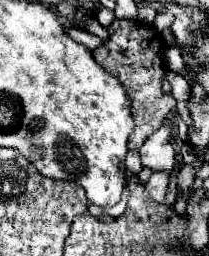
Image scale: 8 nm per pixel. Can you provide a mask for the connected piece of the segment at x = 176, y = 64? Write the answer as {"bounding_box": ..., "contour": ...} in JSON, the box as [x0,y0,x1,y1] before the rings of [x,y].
{"bounding_box":[166,46,184,72],"contour":[[[170,46],[168,50],[166,50],[166,64],[168,64],[168,68],[174,72],[174,70],[178,70],[178,72],[182,72],[184,70],[184,62],[180,60],[182,56],[180,56],[180,50],[176,48],[176,46]]]}

